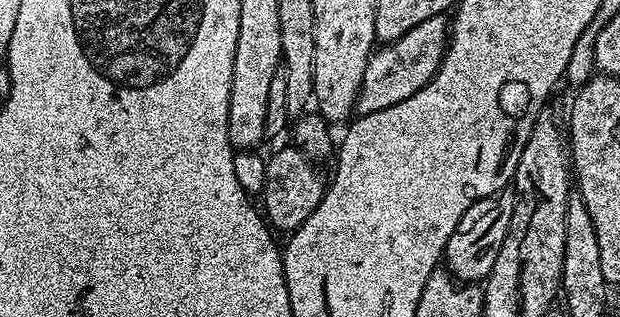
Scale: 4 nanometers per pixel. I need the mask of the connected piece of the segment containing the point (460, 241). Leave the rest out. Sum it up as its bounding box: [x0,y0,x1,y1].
[444,189,514,284]

